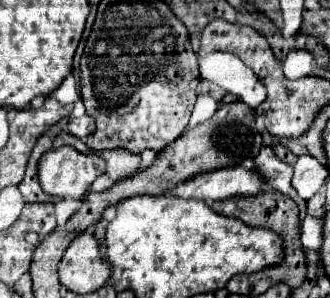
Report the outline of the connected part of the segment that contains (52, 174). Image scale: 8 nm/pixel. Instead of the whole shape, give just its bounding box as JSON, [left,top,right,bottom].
[39,147,105,199]

